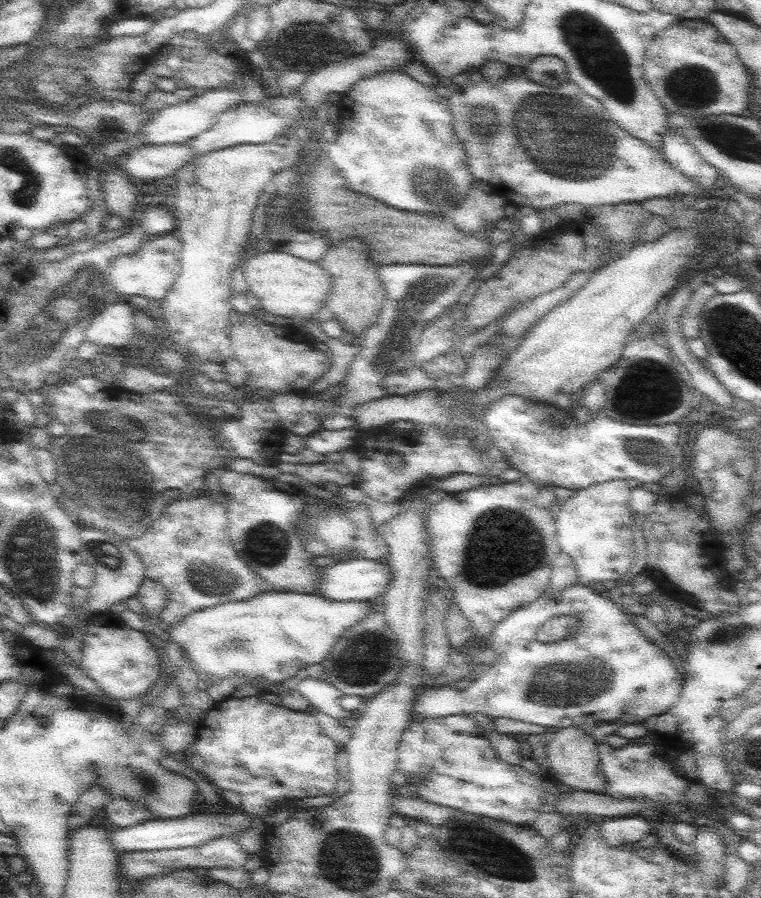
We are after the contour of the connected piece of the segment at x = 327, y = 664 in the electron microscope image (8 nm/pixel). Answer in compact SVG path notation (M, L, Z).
M373 610L364 620L346 630L321 663L328 672L327 681L344 695L369 699L385 689L402 672L402 659L395 634L386 622L383 610Z

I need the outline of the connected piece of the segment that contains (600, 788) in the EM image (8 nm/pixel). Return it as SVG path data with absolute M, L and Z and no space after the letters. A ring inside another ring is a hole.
M578 725L560 727L549 737L546 749L544 766L547 773L555 780L563 782L570 788L576 788L576 790L605 792L607 780L602 770L597 740L593 737L592 732L586 732L583 726Z

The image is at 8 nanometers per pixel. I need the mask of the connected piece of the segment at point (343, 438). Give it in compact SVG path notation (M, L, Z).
M320 428L316 432L305 437L306 447L318 454L335 454L349 450L356 440L357 429L346 428L344 430L331 431Z

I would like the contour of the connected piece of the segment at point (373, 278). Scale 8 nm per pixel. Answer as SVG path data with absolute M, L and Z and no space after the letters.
M357 238L342 240L340 244L330 244L320 266L332 275L330 294L326 299L325 312L339 320L346 332L351 332L358 339L376 323L385 303L386 291L379 279L376 266L368 258L369 246Z

